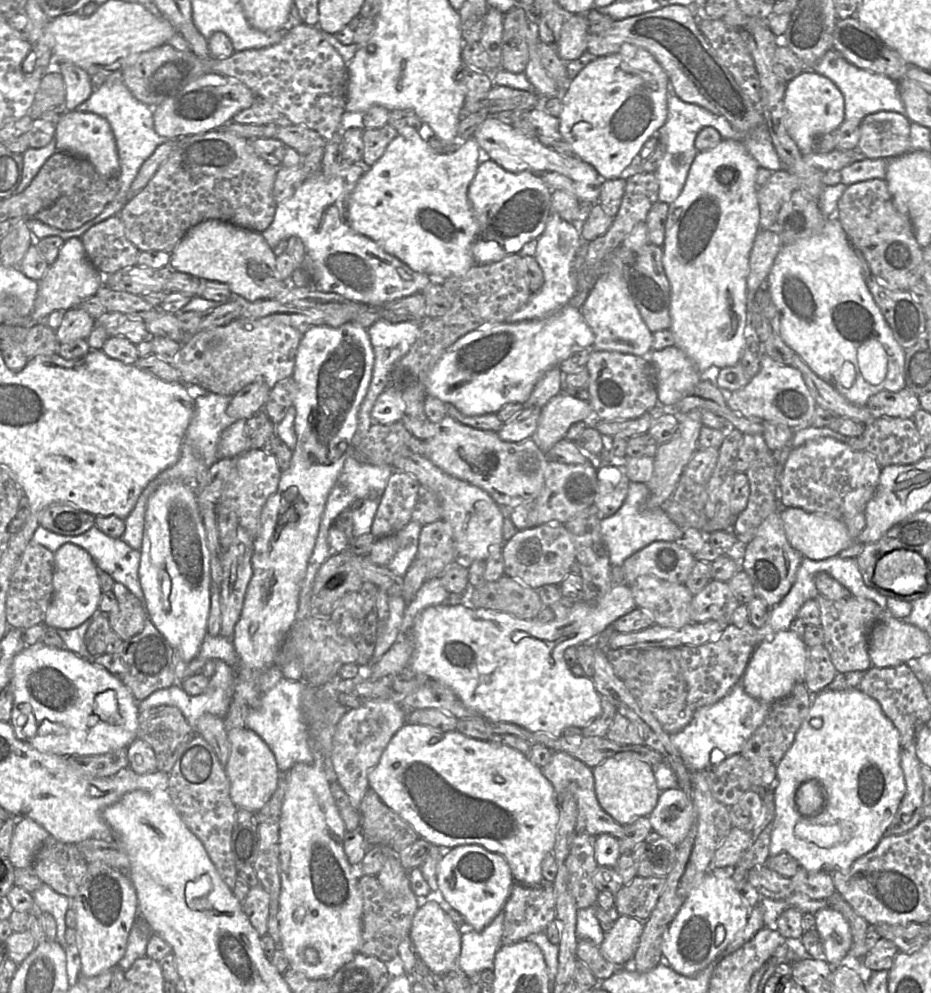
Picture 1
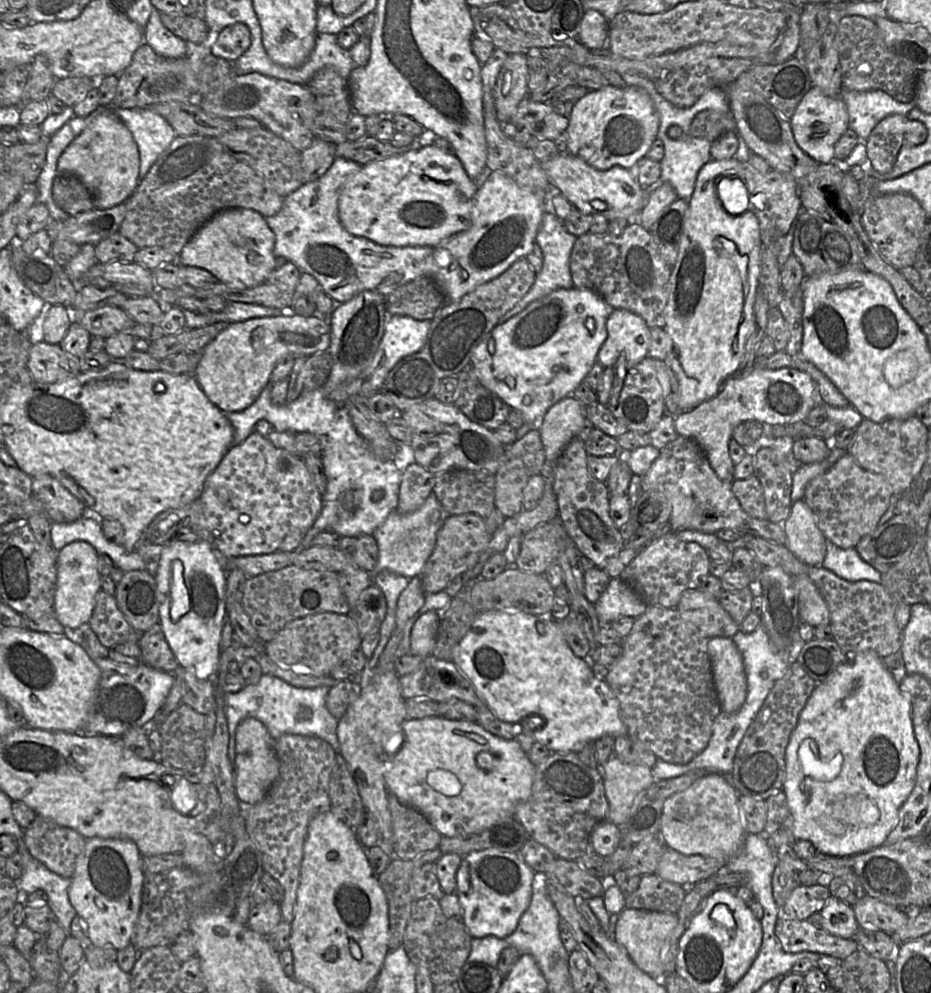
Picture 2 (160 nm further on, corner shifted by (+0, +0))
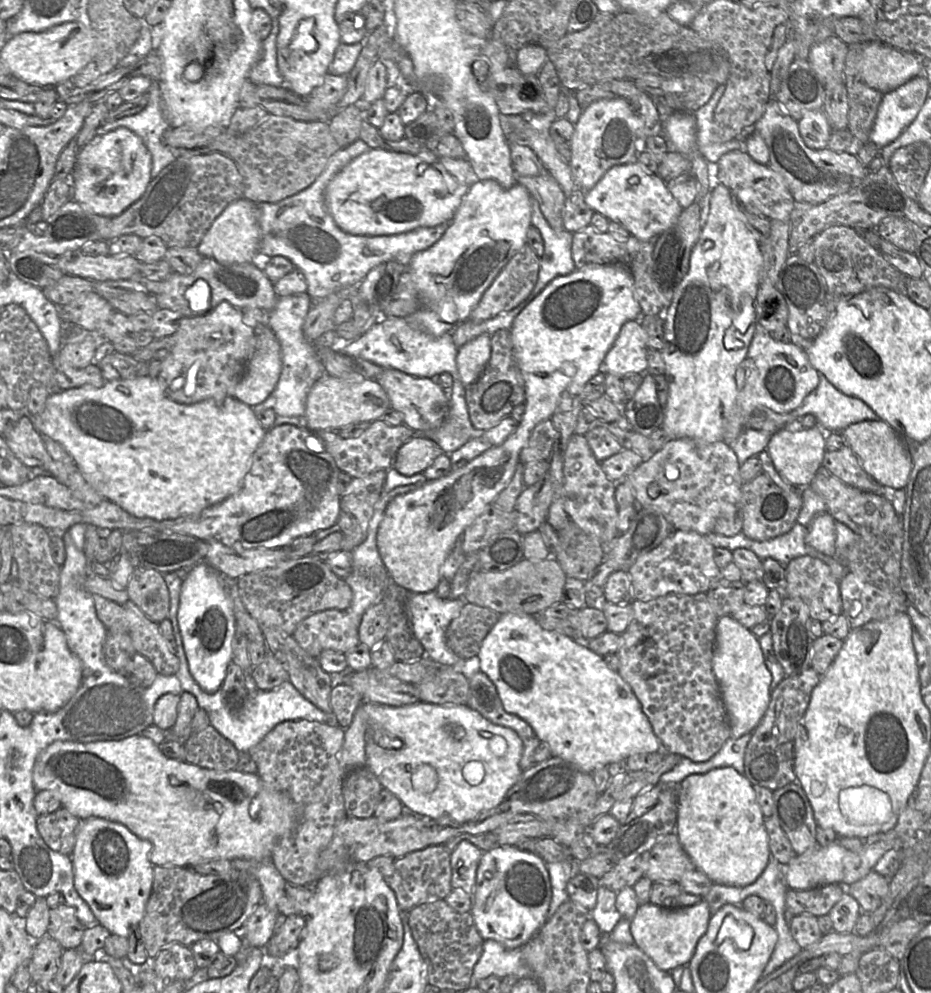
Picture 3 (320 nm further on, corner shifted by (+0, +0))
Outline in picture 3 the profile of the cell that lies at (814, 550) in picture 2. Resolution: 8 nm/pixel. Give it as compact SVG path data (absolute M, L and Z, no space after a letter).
M828 513L818 514L807 527L805 542L818 552L835 556L835 520Z

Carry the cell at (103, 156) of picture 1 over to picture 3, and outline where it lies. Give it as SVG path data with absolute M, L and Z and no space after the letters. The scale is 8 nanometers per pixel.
M127 128L96 135L82 147L71 173L71 200L104 217L120 215L145 193L151 177L152 157L142 139Z

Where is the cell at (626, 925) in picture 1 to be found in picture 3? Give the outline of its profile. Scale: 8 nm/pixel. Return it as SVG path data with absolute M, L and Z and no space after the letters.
M704 900L680 908L663 908L647 903L638 907L631 919L630 931L634 945L647 954L659 969L671 972L678 966L688 965L698 941L708 929L710 918L710 910Z

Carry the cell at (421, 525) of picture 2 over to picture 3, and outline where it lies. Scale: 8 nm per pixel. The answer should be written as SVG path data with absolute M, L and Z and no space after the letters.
M422 484L398 486L387 494L381 493L379 500L376 502L373 508L373 516L369 522L365 541L360 546L355 547L352 551L350 551L352 554L353 568L351 574L346 578L346 582L352 591L353 599L346 612L350 615L357 629L365 611L382 600L383 588L390 579L390 576L383 565L377 547L377 534L380 524L384 518L386 508L396 496L414 491L421 485Z

